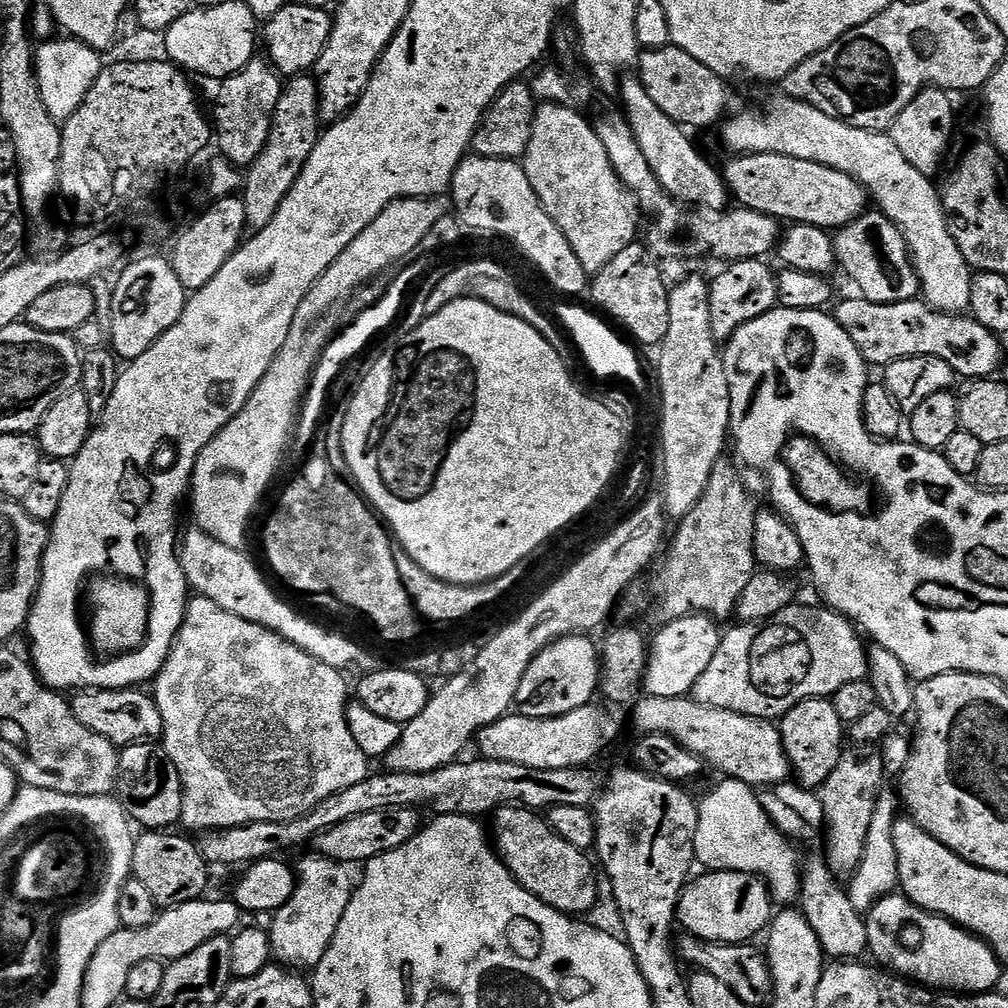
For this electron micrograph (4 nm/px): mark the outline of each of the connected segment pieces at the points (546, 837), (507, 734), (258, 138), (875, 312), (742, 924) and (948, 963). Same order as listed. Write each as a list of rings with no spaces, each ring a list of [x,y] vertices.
[[[497,808],[494,819],[496,821],[493,822],[491,831],[494,833],[496,855],[507,866],[513,878],[526,890],[530,890],[530,894],[534,894],[534,898],[546,902],[546,906],[554,910],[567,912],[573,918],[579,917],[579,912],[588,912],[595,906],[596,888],[588,884],[593,861],[587,851],[570,846],[570,842],[566,842],[549,827],[543,815],[531,808]]]
[[[591,702],[561,716],[546,718],[509,714],[483,728],[474,744],[480,747],[479,755],[485,760],[514,762],[534,770],[583,768],[591,765],[598,750],[606,747],[610,740],[610,722],[595,706]]]
[[[253,58],[233,76],[221,79],[218,86],[220,89],[216,92],[216,101],[212,104],[212,112],[210,111],[215,147],[220,147],[221,154],[232,164],[241,164],[241,166],[253,164],[266,146],[266,138],[272,125],[272,115],[278,106],[278,98],[284,92],[282,77],[267,59]]]
[[[863,298],[855,299],[837,303],[834,315],[838,326],[850,334],[850,342],[858,346],[869,365],[883,366],[902,358],[933,356],[947,362],[960,378],[979,380],[999,373],[996,371],[1000,368],[1001,337],[986,330],[986,326],[973,320],[971,315],[935,312],[920,298],[893,304],[872,304]]]
[[[708,870],[703,873],[705,876],[700,876],[691,881],[685,887],[684,893],[680,896],[680,905],[676,908],[676,914],[678,917],[679,927],[684,927],[683,931],[690,936],[697,936],[703,940],[709,940],[710,942],[718,942],[719,944],[746,944],[755,941],[756,935],[763,933],[767,929],[768,925],[772,923],[772,917],[774,915],[774,901],[771,892],[768,890],[767,884],[760,879],[759,876],[754,874],[746,874],[745,872],[717,872],[715,870]]]
[[[903,894],[883,896],[867,912],[866,934],[868,935],[868,952],[881,969],[887,970],[901,978],[907,978],[923,987],[939,990],[945,994],[983,994],[991,992],[999,985],[1002,975],[1002,961],[993,952],[991,946],[979,940],[971,932],[965,932],[952,921],[943,916],[935,916],[908,901]]]

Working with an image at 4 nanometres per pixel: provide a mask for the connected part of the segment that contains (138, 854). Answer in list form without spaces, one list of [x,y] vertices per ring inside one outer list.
[[[144,830],[136,837],[132,875],[144,883],[157,909],[177,908],[186,902],[194,902],[205,895],[208,888],[210,865],[195,843],[184,836],[175,836],[172,830]]]

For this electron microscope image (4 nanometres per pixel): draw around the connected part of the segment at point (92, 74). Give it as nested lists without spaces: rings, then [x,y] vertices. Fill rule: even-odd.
[[[48,38],[43,41],[44,44],[35,49],[34,63],[36,66],[36,81],[38,90],[42,94],[42,106],[50,114],[50,118],[57,122],[63,122],[82,106],[86,94],[90,94],[90,86],[98,78],[102,67],[100,61],[101,53],[95,48],[90,48],[83,44],[81,40],[63,38]]]

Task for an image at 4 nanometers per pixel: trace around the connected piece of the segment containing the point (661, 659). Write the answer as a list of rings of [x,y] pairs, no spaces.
[[[693,614],[672,620],[659,629],[656,637],[651,637],[648,662],[644,666],[642,688],[654,698],[678,698],[688,696],[693,686],[702,678],[706,666],[718,654],[722,628],[711,616]]]

